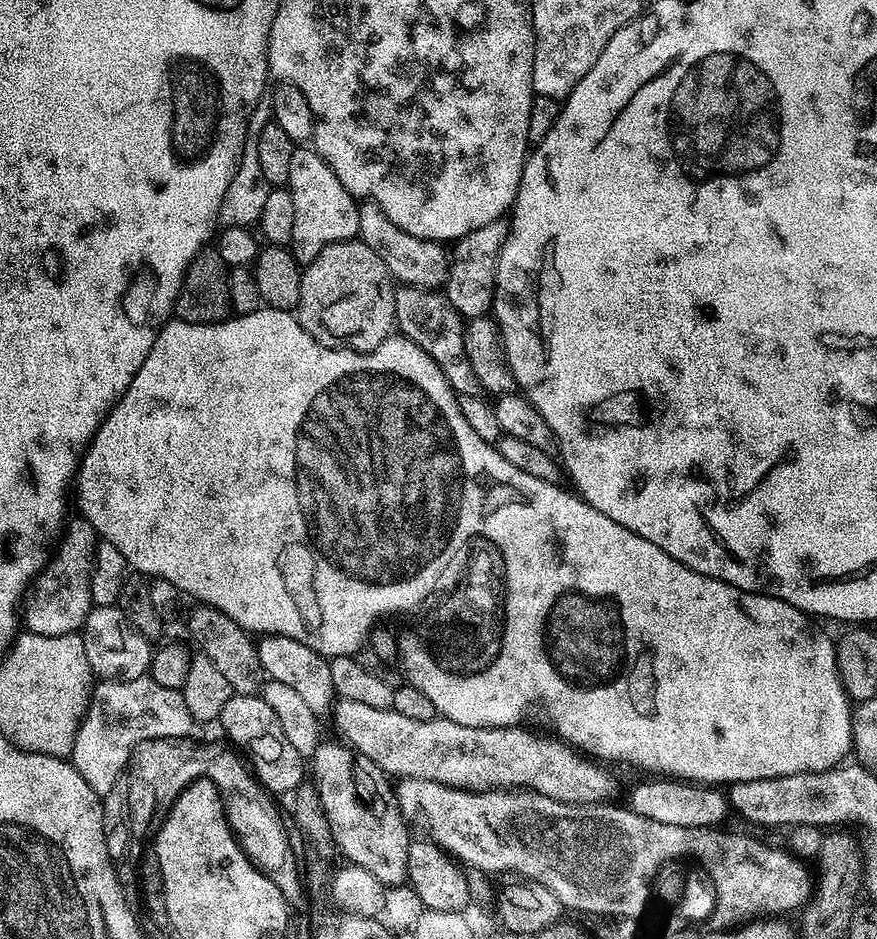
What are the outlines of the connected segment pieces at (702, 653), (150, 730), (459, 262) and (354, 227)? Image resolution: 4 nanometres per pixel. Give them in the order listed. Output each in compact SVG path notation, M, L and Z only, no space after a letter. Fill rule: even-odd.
M261 306L256 312L245 316L233 315L227 320L221 320L219 324L191 324L185 320L169 319L168 323L160 329L154 346L150 346L150 354L146 354L146 362L142 362L138 374L134 374L134 382L130 382L126 394L122 394L122 398L109 410L108 417L98 426L98 430L92 436L92 441L84 449L79 469L74 477L74 492L75 488L76 504L80 507L77 508L79 515L85 516L90 522L90 526L94 526L97 537L110 542L110 546L118 546L122 558L128 563L129 569L133 573L139 573L145 578L174 582L174 586L178 586L178 590L185 597L193 596L193 601L226 613L249 634L275 634L294 638L298 642L302 642L302 646L310 646L310 650L314 650L325 658L355 656L361 648L365 647L370 633L380 622L376 620L382 619L383 616L391 617L393 610L396 609L396 588L400 588L400 584L408 584L408 580L412 580L412 584L416 584L416 576L420 576L425 571L422 568L415 568L412 560L416 560L416 556L424 556L424 552L428 552L428 556L436 556L436 552L440 552L440 536L468 536L468 532L488 532L488 536L492 536L492 540L496 540L496 544L500 544L500 548L504 548L504 556L508 556L508 588L512 588L512 596L508 596L508 640L504 640L504 652L499 652L496 656L491 656L489 652L399 652L398 655L398 667L404 673L405 681L418 686L418 690L422 690L422 694L426 694L426 698L430 698L430 702L434 702L437 713L443 719L453 720L462 726L507 728L515 725L519 721L516 719L520 716L520 699L525 696L526 699L532 700L535 696L540 696L541 702L548 707L548 716L552 719L553 726L556 727L557 733L555 732L555 735L561 741L575 746L581 753L587 754L589 757L636 762L660 770L662 772L659 773L662 774L673 774L684 780L704 784L720 782L724 784L723 786L731 786L739 780L750 782L751 780L765 780L766 778L778 778L803 772L825 772L845 763L853 751L854 704L840 677L833 637L828 637L816 625L819 623L814 622L813 617L809 616L807 612L799 612L797 608L790 606L790 602L785 600L738 590L724 580L710 578L706 574L698 574L694 570L690 570L682 562L670 558L670 554L666 554L666 550L658 550L658 546L654 546L654 542L646 542L646 538L626 530L626 526L618 526L618 522L614 522L610 518L606 518L606 514L594 510L594 506L581 500L575 491L569 490L567 487L565 487L566 489L559 488L552 480L534 478L531 474L525 474L523 470L518 470L510 462L506 462L506 458L502 458L500 451L489 441L478 438L478 434L474 434L474 430L467 424L466 418L462 418L457 393L452 391L434 360L413 340L407 340L405 336L399 334L387 336L382 342L382 346L378 346L373 352L327 348L319 344L302 327L299 319L291 311L267 306Z
M149 675L139 676L133 680L100 680L93 687L92 700L88 703L84 720L74 738L74 750L70 762L76 767L78 774L82 774L82 778L86 778L86 782L94 790L94 794L103 798L109 792L110 786L114 786L114 782L121 779L122 773L128 767L128 761L132 759L132 753L140 744L148 743L151 740L200 738L203 732L205 736L203 739L208 742L225 739L224 727L220 720L210 720L203 724L193 718L186 706L181 689L158 686L158 682L154 682Z
M501 218L486 226L478 226L478 230L467 232L451 245L448 277L442 291L461 317L483 316L491 309L492 290L496 286L496 259L502 242L508 236L509 227L509 221Z
M297 146L290 158L290 178L286 185L294 198L294 234L290 251L301 266L314 262L326 246L359 237L358 200L338 182L338 174L317 154L315 147Z

